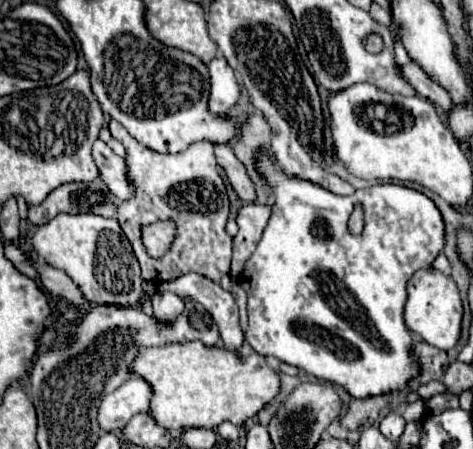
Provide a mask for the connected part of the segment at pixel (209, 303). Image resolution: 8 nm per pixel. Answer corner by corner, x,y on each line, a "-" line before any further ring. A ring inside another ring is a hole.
186,273
174,281
160,283
158,289
172,291
176,295
192,297
194,301
202,303
204,309
212,315
220,329
220,337
228,349
240,349
244,343
244,333
238,321
238,305
230,291
222,289
218,283
202,277
198,273

